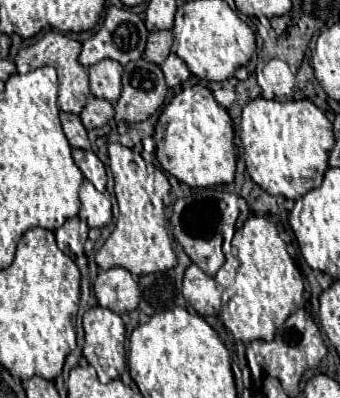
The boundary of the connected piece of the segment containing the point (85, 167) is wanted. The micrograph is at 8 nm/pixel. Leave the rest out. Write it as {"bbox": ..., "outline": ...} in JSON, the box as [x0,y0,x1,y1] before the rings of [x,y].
{"bbox":[73,149,107,191],"outline":[[[73,149],[73,159],[81,173],[95,185],[97,191],[105,191],[107,185],[107,175],[105,175],[105,165],[99,161],[99,157],[93,151],[85,149]]]}

